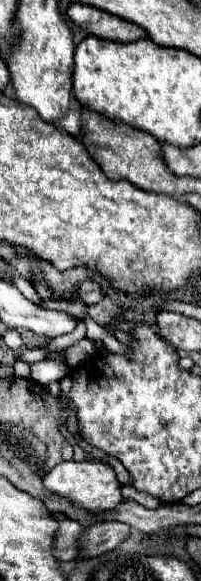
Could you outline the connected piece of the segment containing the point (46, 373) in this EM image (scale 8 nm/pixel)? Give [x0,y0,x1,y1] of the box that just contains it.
[30,358,64,386]

